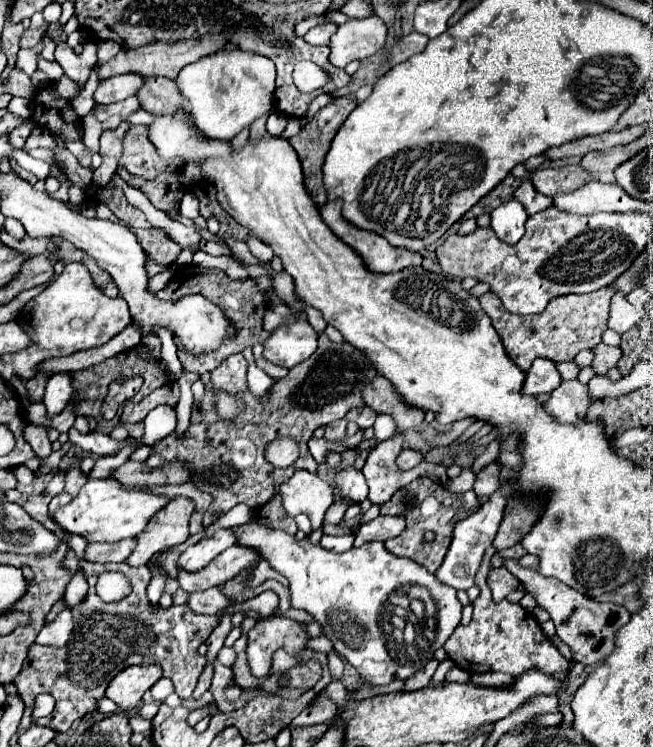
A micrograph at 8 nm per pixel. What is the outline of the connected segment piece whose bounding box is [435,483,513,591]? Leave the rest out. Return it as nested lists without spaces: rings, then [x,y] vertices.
[[[503,483],[499,487],[499,491],[495,491],[487,503],[483,503],[483,507],[469,515],[467,519],[459,521],[455,525],[455,531],[453,531],[453,541],[449,545],[449,551],[441,563],[441,567],[435,571],[435,577],[441,579],[441,583],[453,587],[453,589],[469,589],[473,585],[473,579],[475,579],[475,573],[477,573],[477,567],[483,559],[483,553],[485,549],[493,543],[493,535],[497,533],[497,527],[501,523],[501,515],[503,515],[503,509],[505,509],[505,503],[507,503],[507,497],[501,495],[501,491],[511,491],[513,485],[511,483]]]

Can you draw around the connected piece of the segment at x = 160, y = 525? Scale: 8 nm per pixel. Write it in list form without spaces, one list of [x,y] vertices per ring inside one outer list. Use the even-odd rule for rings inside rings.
[[[179,497],[169,501],[153,519],[149,519],[147,527],[135,537],[137,545],[133,547],[127,563],[131,567],[145,565],[153,553],[175,547],[187,541],[189,537],[189,517],[193,513],[193,501]]]

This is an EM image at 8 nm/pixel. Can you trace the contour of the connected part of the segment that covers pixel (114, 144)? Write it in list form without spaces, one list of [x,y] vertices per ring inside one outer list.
[[[123,123],[115,131],[105,131],[101,135],[101,151],[99,153],[119,159],[121,157],[121,135],[125,135],[127,129],[129,129],[129,123]]]

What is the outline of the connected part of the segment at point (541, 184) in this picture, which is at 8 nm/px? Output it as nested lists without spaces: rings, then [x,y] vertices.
[[[517,165],[511,173],[517,179],[531,181],[533,187],[547,197],[553,197],[555,193],[575,191],[577,187],[581,187],[581,183],[589,181],[589,175],[585,175],[585,171],[581,171],[581,167],[575,165],[567,165],[561,169],[535,169],[535,171],[525,169],[525,165]]]

